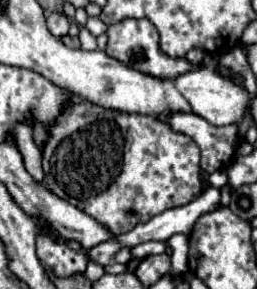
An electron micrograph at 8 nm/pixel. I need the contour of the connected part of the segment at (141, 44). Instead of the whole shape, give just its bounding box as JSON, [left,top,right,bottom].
[105,20,203,78]

